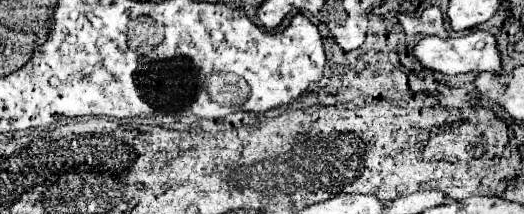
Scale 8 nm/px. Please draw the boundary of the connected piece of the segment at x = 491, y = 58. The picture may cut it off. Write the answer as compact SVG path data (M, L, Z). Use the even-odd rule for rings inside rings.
M470 32L460 38L440 40L434 36L422 38L414 48L416 58L422 66L442 72L442 74L466 74L466 72L502 72L502 58L498 42L490 32Z

